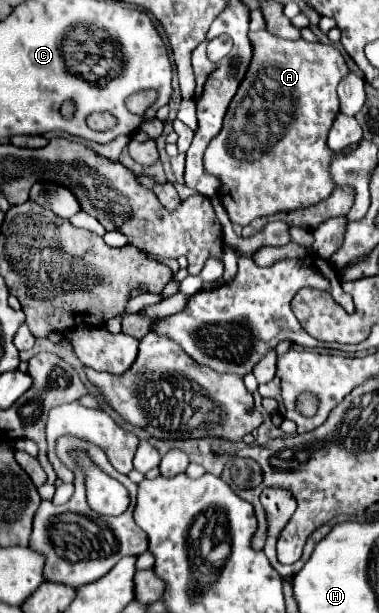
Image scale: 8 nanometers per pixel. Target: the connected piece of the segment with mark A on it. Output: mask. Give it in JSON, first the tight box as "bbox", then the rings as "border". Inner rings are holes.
{"bbox":[204,30,348,226],"border":[[[268,30],[250,32],[250,40],[254,46],[250,70],[228,108],[220,134],[208,144],[204,154],[206,170],[222,180],[218,192],[222,204],[230,220],[240,226],[274,212],[318,204],[332,194],[336,184],[330,176],[330,162],[342,151],[330,150],[326,138],[336,114],[340,112],[336,86],[348,74],[342,54],[332,46],[320,42],[310,44],[304,38],[284,40]]]}

